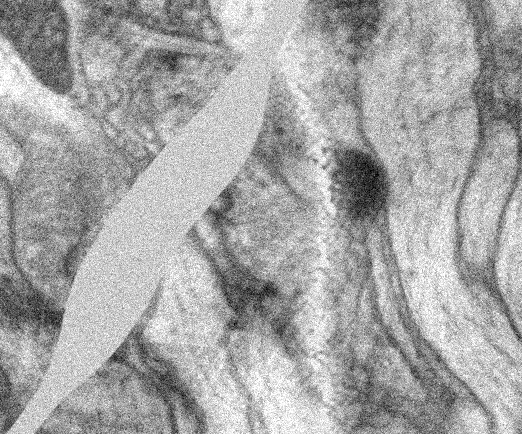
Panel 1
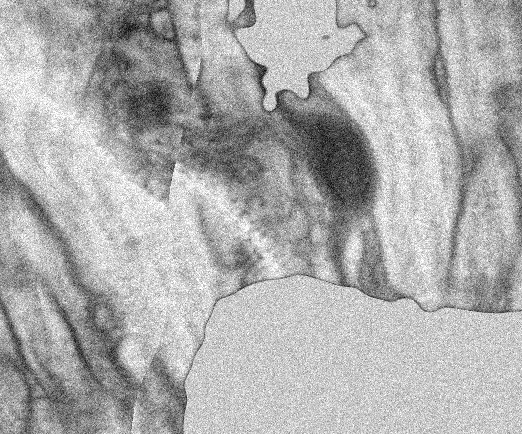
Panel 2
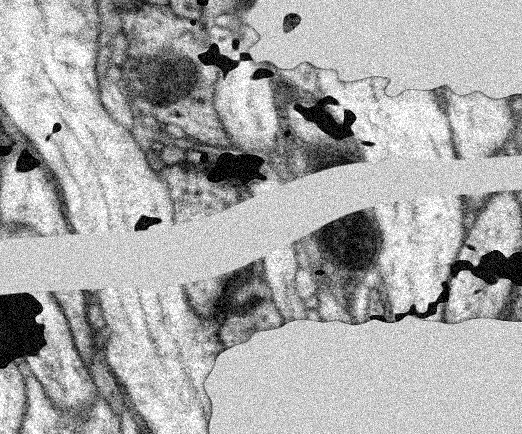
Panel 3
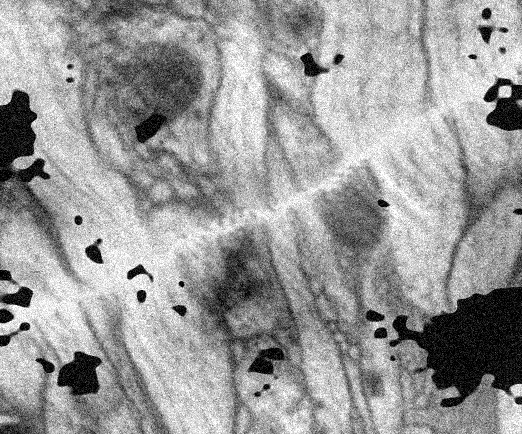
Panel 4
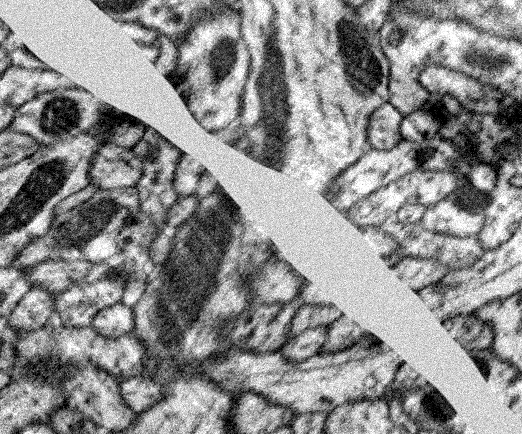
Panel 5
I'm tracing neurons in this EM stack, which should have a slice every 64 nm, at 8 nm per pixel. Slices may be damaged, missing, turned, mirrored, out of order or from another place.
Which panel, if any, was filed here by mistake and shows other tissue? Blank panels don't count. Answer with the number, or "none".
5

